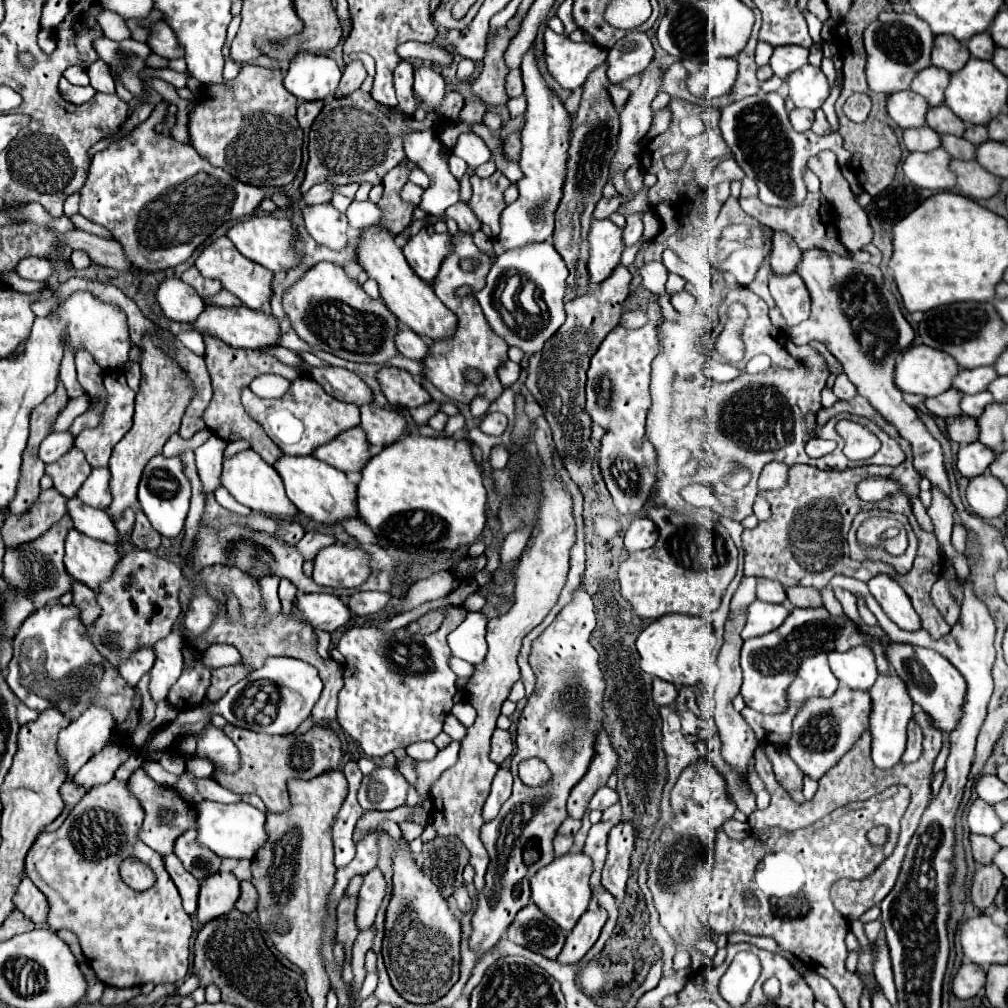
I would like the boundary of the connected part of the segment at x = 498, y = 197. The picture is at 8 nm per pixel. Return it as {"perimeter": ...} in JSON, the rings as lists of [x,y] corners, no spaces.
{"perimeter":[[[498,177],[498,189],[478,189],[478,195],[472,195],[468,201],[476,219],[482,223],[480,229],[490,239],[498,237],[498,231],[500,231],[498,219],[506,207],[504,191],[508,189],[508,185],[510,185],[510,181],[506,177]]]}

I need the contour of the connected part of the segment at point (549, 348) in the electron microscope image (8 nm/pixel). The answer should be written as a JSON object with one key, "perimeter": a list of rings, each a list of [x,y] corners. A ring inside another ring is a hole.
{"perimeter":[[[618,265],[616,273],[612,273],[612,277],[608,277],[598,287],[592,287],[588,295],[578,295],[574,301],[566,303],[564,325],[544,343],[542,351],[530,357],[528,365],[526,387],[544,409],[544,415],[552,427],[556,451],[562,457],[572,481],[580,489],[592,483],[590,469],[592,461],[596,459],[596,447],[590,443],[592,419],[584,411],[586,371],[598,345],[604,341],[608,331],[612,331],[618,325],[618,319],[622,315],[622,303],[630,293],[630,281],[632,273],[628,271],[628,267]]]}

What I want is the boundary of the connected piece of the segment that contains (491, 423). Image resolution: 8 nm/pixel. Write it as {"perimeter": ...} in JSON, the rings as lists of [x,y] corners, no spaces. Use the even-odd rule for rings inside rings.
{"perimeter":[[[486,413],[484,419],[480,421],[480,429],[486,435],[502,435],[508,425],[508,419],[502,413]]]}

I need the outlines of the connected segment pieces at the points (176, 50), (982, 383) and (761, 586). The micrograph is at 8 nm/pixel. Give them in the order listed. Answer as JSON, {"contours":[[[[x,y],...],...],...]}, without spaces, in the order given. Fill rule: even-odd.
{"contours":[[[[164,21],[156,23],[152,27],[152,33],[150,33],[150,39],[148,39],[148,45],[150,49],[164,57],[164,59],[178,59],[178,57],[184,57],[184,49],[180,47],[178,39],[176,39],[176,33],[172,31],[172,27]]],[[[978,367],[978,369],[960,369],[952,387],[962,393],[980,393],[986,391],[988,385],[998,377],[994,367]]],[[[762,579],[756,587],[756,595],[760,601],[768,601],[768,603],[782,603],[786,599],[784,587],[772,579]]]]}

